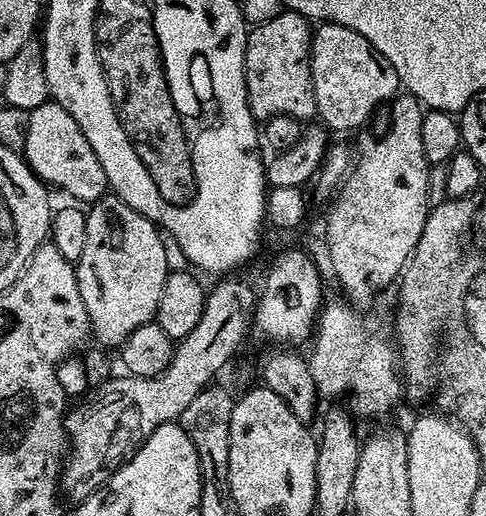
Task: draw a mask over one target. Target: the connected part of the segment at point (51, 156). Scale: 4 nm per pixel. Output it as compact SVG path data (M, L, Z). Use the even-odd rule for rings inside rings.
M55 102L38 106L30 112L30 130L26 130L26 146L22 155L33 174L39 176L45 185L61 188L66 195L76 199L73 201L95 202L109 191L102 162L98 162L98 154L94 154L90 142L86 142L86 134L82 134L78 122L74 122L74 118L70 118L70 114Z

